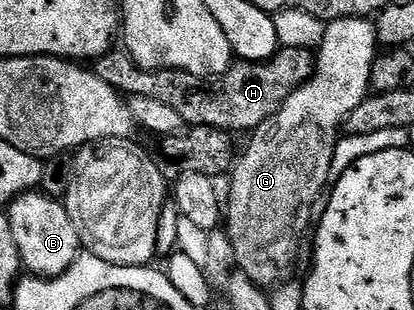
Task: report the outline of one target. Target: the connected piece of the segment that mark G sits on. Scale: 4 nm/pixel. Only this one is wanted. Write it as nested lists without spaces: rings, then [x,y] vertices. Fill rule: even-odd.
[[[363,16],[363,17],[360,17],[360,18],[337,18],[336,21],[329,23],[329,25],[326,26],[326,35],[323,38],[321,45],[318,46],[317,50],[316,50],[316,65],[315,65],[315,67],[312,71],[312,76],[310,77],[310,79],[308,79],[308,81],[306,81],[305,84],[298,87],[297,90],[294,90],[293,93],[291,93],[289,95],[289,97],[286,98],[285,103],[284,103],[281,110],[277,110],[275,112],[275,114],[272,115],[272,117],[270,117],[267,120],[266,123],[264,123],[263,126],[260,126],[260,127],[258,127],[257,130],[253,131],[251,138],[254,138],[254,139],[251,140],[250,147],[248,147],[247,150],[246,150],[246,155],[244,155],[243,158],[242,158],[242,155],[241,155],[241,157],[239,157],[237,159],[236,165],[233,167],[232,177],[234,176],[234,179],[232,179],[231,182],[230,182],[230,202],[229,202],[229,198],[228,198],[228,205],[225,207],[225,210],[224,210],[224,222],[225,222],[225,225],[227,225],[227,224],[230,225],[230,246],[231,246],[232,249],[234,249],[234,262],[235,262],[236,265],[238,265],[238,266],[235,266],[235,267],[237,267],[237,269],[241,273],[246,274],[248,276],[248,278],[250,280],[252,280],[254,283],[256,283],[258,286],[262,287],[262,289],[272,290],[272,289],[275,289],[277,286],[282,286],[282,285],[285,285],[287,283],[288,278],[285,278],[285,276],[282,275],[282,274],[274,274],[274,275],[271,276],[270,266],[294,266],[298,262],[298,253],[300,253],[301,250],[302,250],[302,237],[305,236],[306,229],[308,229],[309,226],[310,226],[310,221],[312,221],[311,222],[311,226],[312,226],[312,223],[315,221],[315,218],[316,218],[316,210],[315,210],[315,214],[314,214],[314,205],[317,204],[318,197],[320,197],[322,193],[323,193],[322,197],[323,197],[323,195],[325,195],[327,193],[328,183],[331,181],[330,169],[332,169],[333,166],[334,166],[334,149],[336,149],[337,146],[338,146],[338,130],[339,130],[339,134],[340,134],[340,131],[343,129],[343,126],[344,126],[346,119],[349,118],[350,114],[354,111],[354,109],[356,109],[356,107],[358,107],[361,104],[361,102],[363,102],[363,100],[371,93],[370,77],[372,76],[372,64],[374,63],[374,59],[375,59],[376,55],[379,53],[379,50],[380,50],[380,43],[378,41],[378,32],[377,32],[375,23],[373,21],[371,21],[371,19],[369,17]]]

